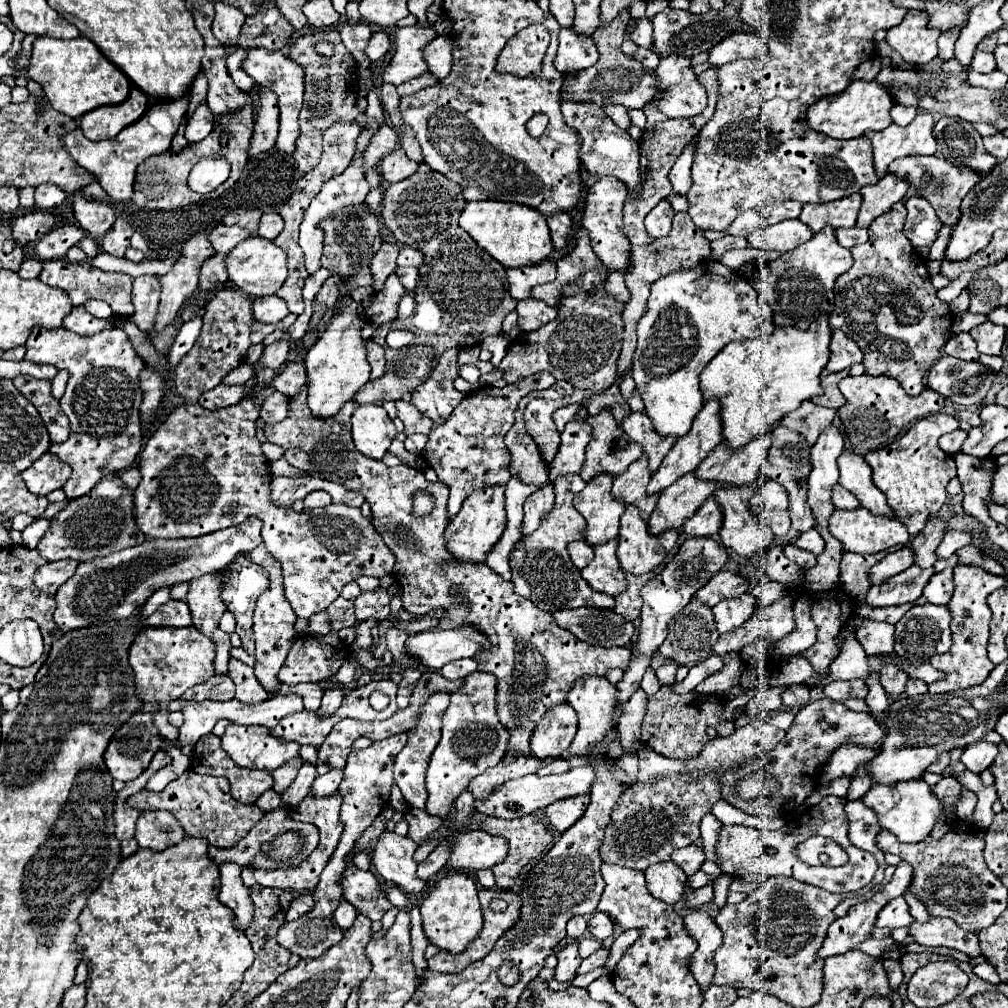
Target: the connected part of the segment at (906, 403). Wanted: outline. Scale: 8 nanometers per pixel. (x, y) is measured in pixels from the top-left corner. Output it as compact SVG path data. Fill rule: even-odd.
M869 374L849 376L841 380L839 388L847 398L847 404L839 408L843 430L851 448L861 454L891 444L901 434L905 424L931 416L945 406L945 398L929 388L925 388L919 396L905 394L899 382L893 380L891 376L869 376Z

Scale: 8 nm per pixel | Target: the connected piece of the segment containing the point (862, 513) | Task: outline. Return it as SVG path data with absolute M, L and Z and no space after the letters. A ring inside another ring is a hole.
M859 506L859 510L839 510L835 508L831 514L831 522L829 522L829 532L843 542L845 550L849 552L859 552L859 554L875 554L875 552L883 552L891 546L897 544L907 544L909 542L909 532L907 528L893 516L881 516L881 514L873 514L871 510Z

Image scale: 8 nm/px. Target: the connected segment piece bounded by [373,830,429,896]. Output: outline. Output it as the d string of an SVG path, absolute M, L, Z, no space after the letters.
M387 830L377 838L377 844L373 848L373 864L375 864L375 870L387 882L399 886L409 896L419 896L419 894L425 894L429 890L429 884L415 874L415 870L417 870L415 868L415 860L413 860L413 852L415 850L417 850L417 844L411 838L397 836L395 832L387 832Z

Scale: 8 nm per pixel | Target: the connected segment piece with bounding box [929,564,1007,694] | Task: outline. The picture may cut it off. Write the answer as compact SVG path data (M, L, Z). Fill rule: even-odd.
M955 566L955 592L953 598L949 600L949 610L951 610L951 632L953 632L953 646L941 654L933 656L929 664L941 672L947 674L945 680L929 684L931 694L943 694L943 692L953 692L961 688L969 688L975 684L981 684L989 672L995 668L989 658L987 658L987 640L989 640L989 620L991 620L991 610L987 606L987 596L995 592L997 588L1005 586L1007 580L1003 576L993 576L987 574L985 570L979 570L979 566Z

